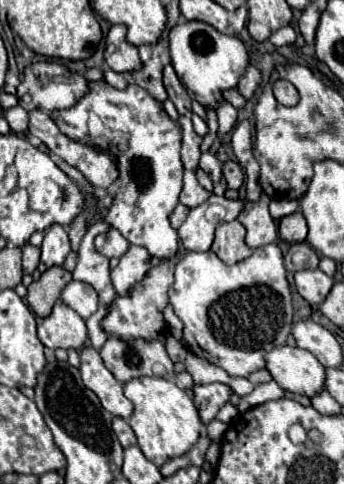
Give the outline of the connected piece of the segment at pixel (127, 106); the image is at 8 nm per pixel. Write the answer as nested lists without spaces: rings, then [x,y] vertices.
[[[105,81],[89,83],[89,91],[73,107],[53,111],[51,117],[69,139],[117,157],[121,185],[103,221],[121,231],[131,245],[145,247],[151,257],[173,257],[179,237],[169,217],[183,189],[183,163],[179,153],[183,129],[179,121],[171,119],[163,105],[143,87],[131,83],[125,89],[115,89]]]

